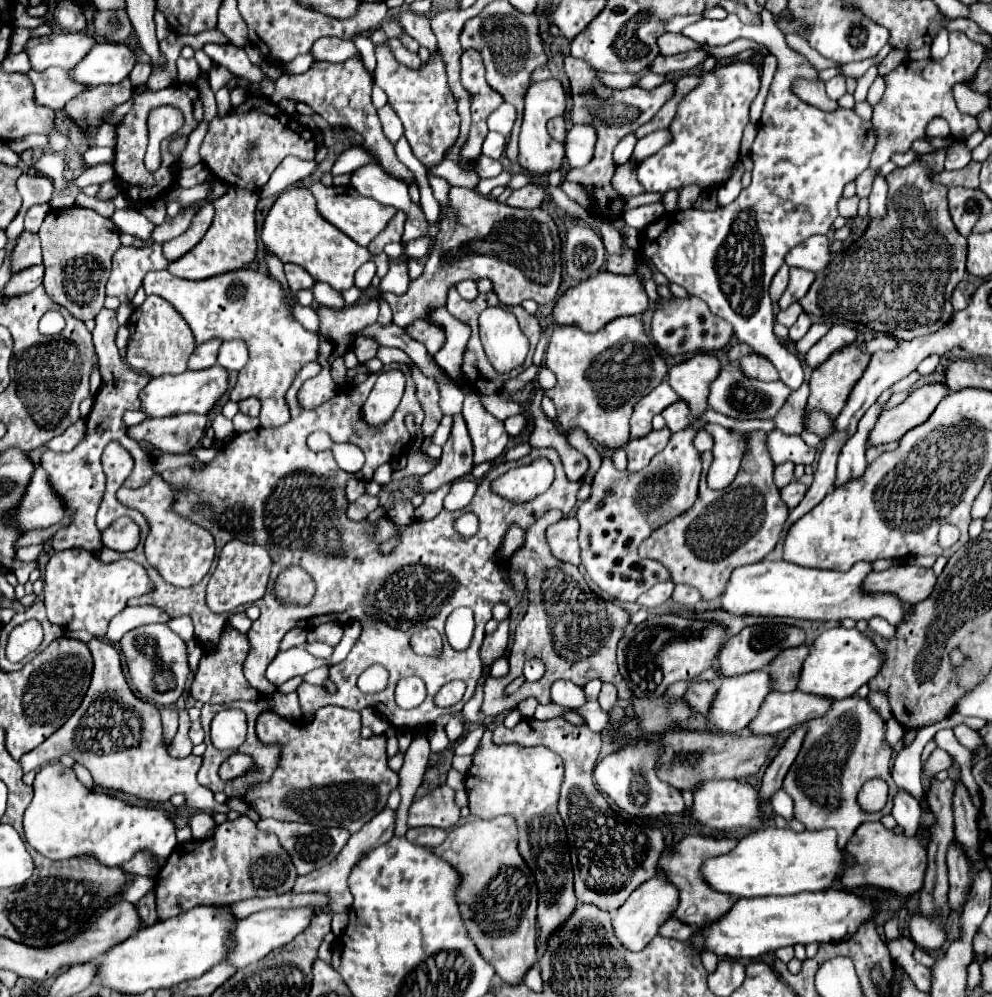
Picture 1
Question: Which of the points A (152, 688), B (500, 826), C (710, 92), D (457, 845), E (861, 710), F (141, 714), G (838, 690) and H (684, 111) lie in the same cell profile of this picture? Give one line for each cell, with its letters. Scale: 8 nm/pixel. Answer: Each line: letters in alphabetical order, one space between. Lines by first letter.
A
B D
C H
E
F
G

